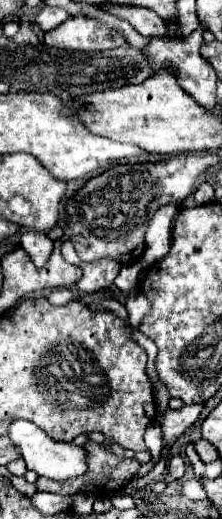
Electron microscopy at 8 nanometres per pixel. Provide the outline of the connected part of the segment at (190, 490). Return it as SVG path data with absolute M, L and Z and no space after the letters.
M190 479L186 485L184 485L184 495L188 499L206 499L206 491L204 487L200 485L198 479Z

